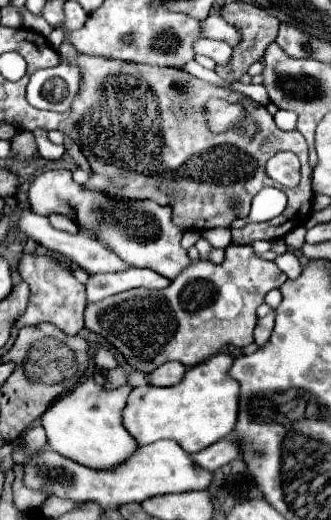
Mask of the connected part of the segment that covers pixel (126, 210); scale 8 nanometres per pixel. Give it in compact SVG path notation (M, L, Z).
M70 170L38 174L28 190L28 202L36 214L62 214L74 220L80 228L86 228L92 236L110 246L110 250L130 266L150 268L174 280L190 264L186 250L180 246L180 238L188 230L172 222L170 206L160 206L152 200L114 200L100 190L86 190L82 184L74 182Z

